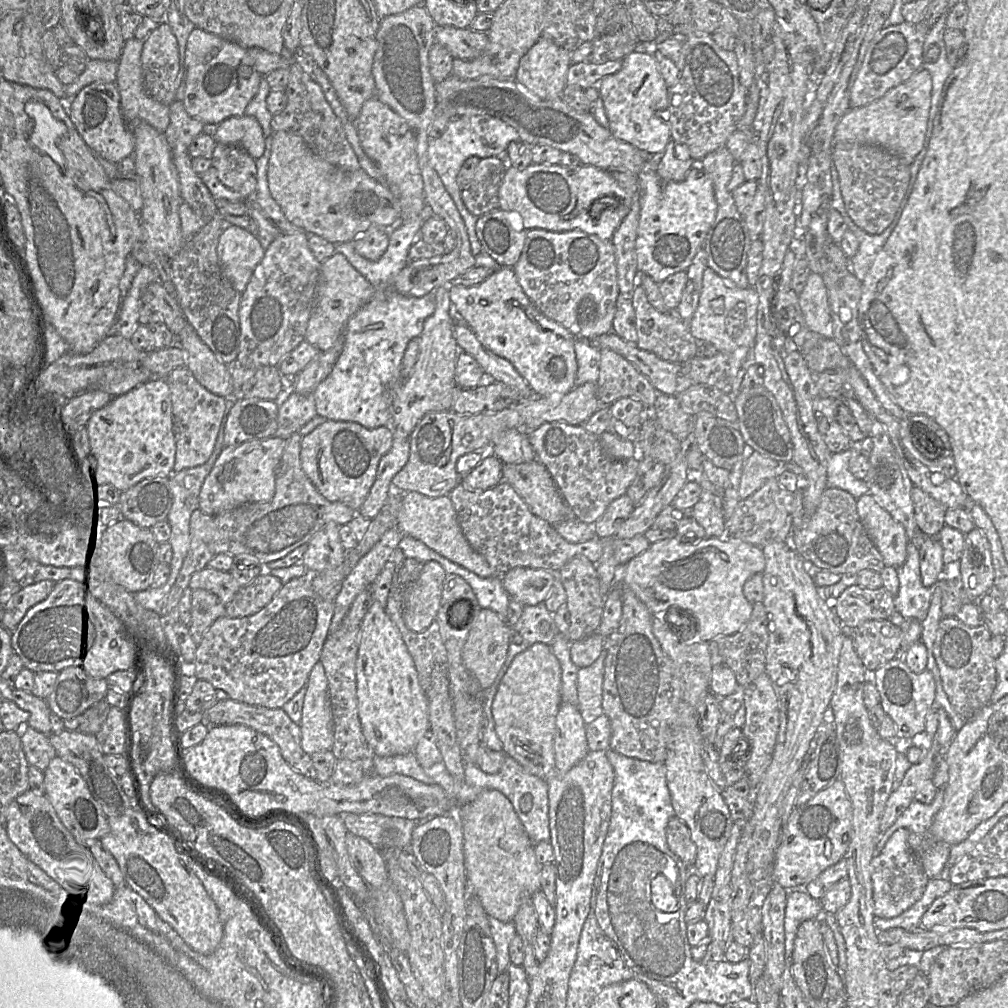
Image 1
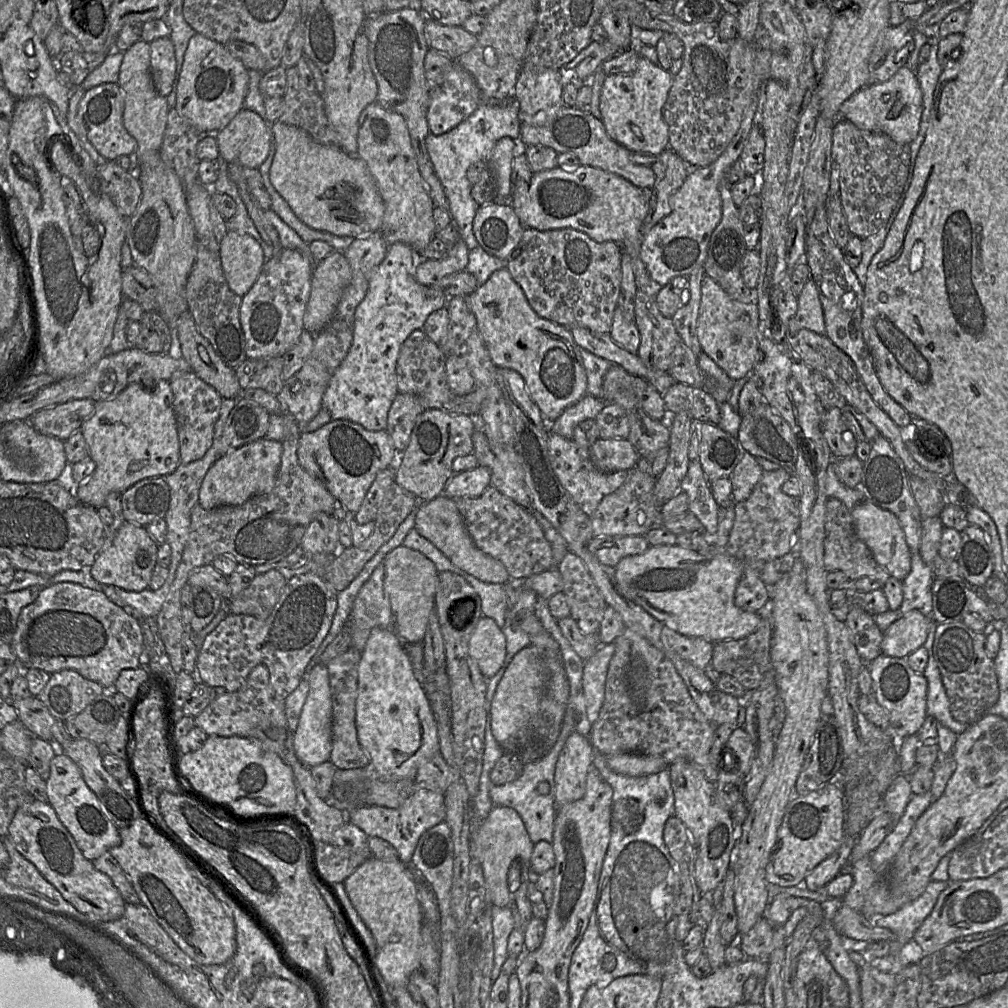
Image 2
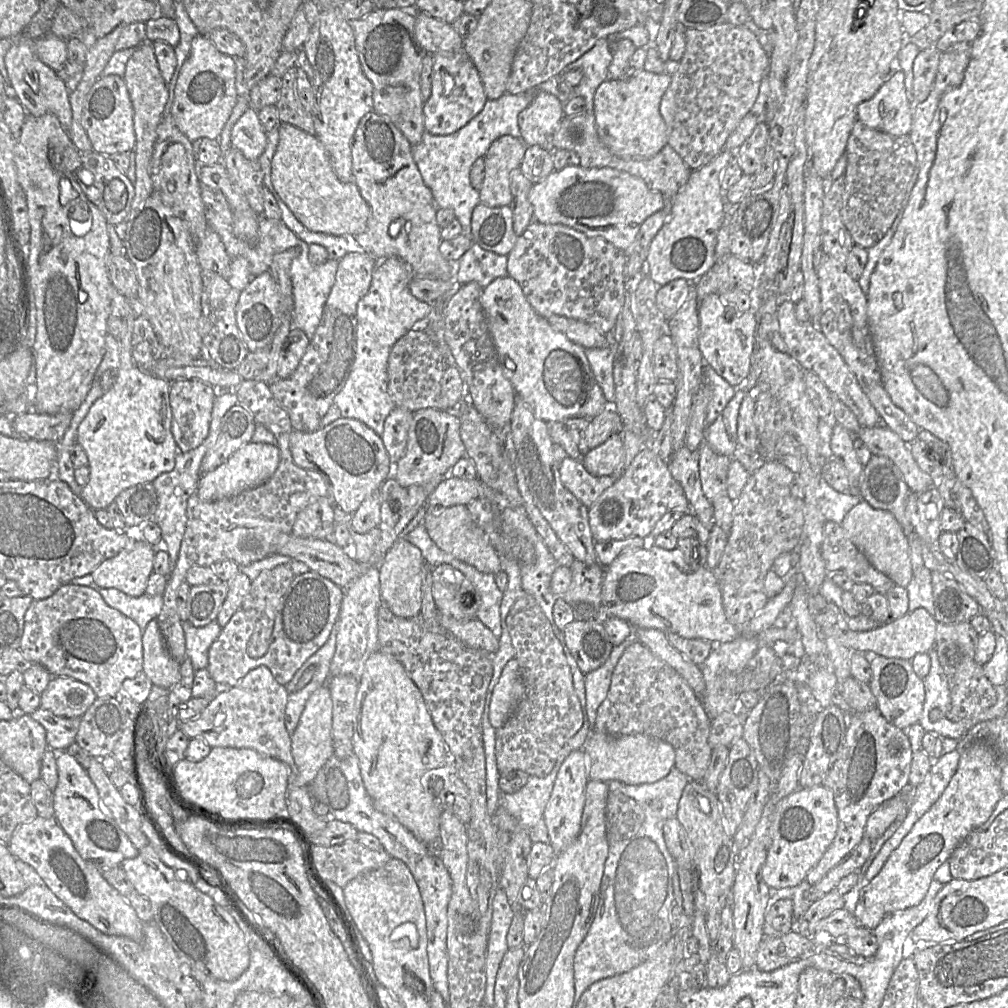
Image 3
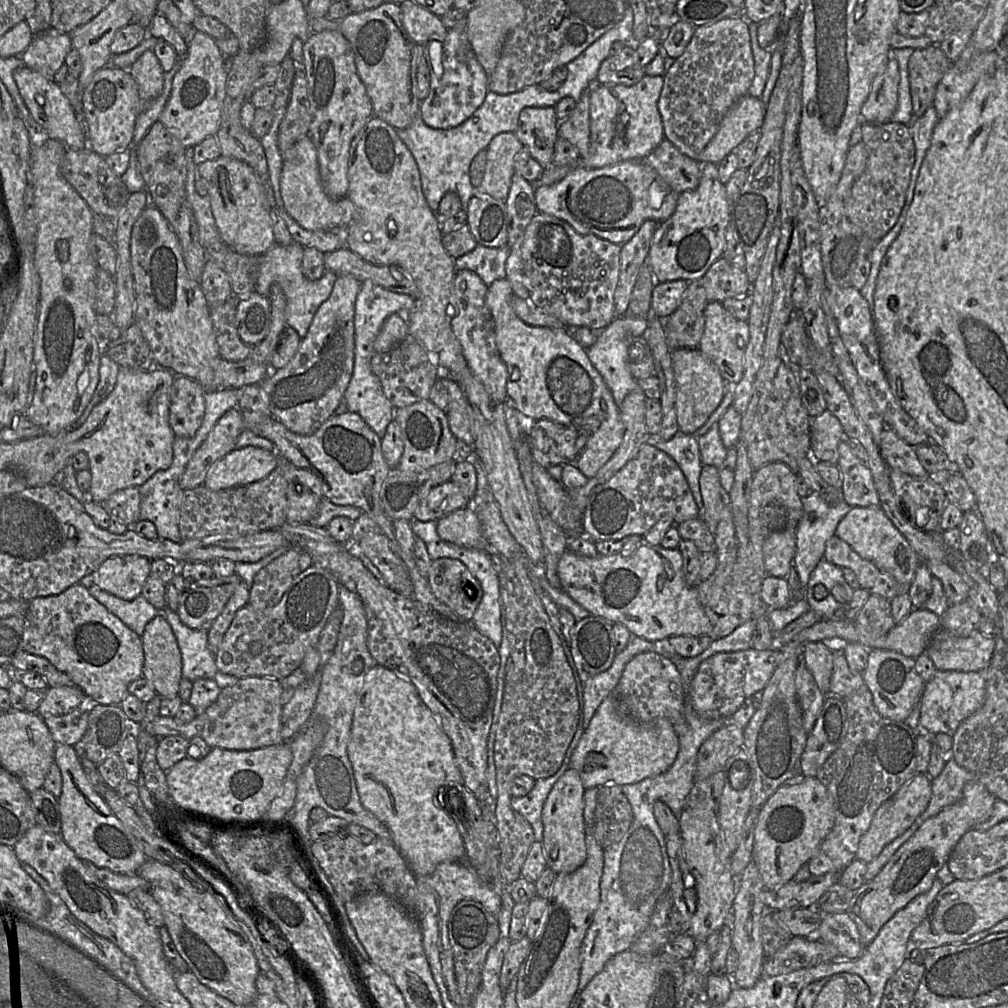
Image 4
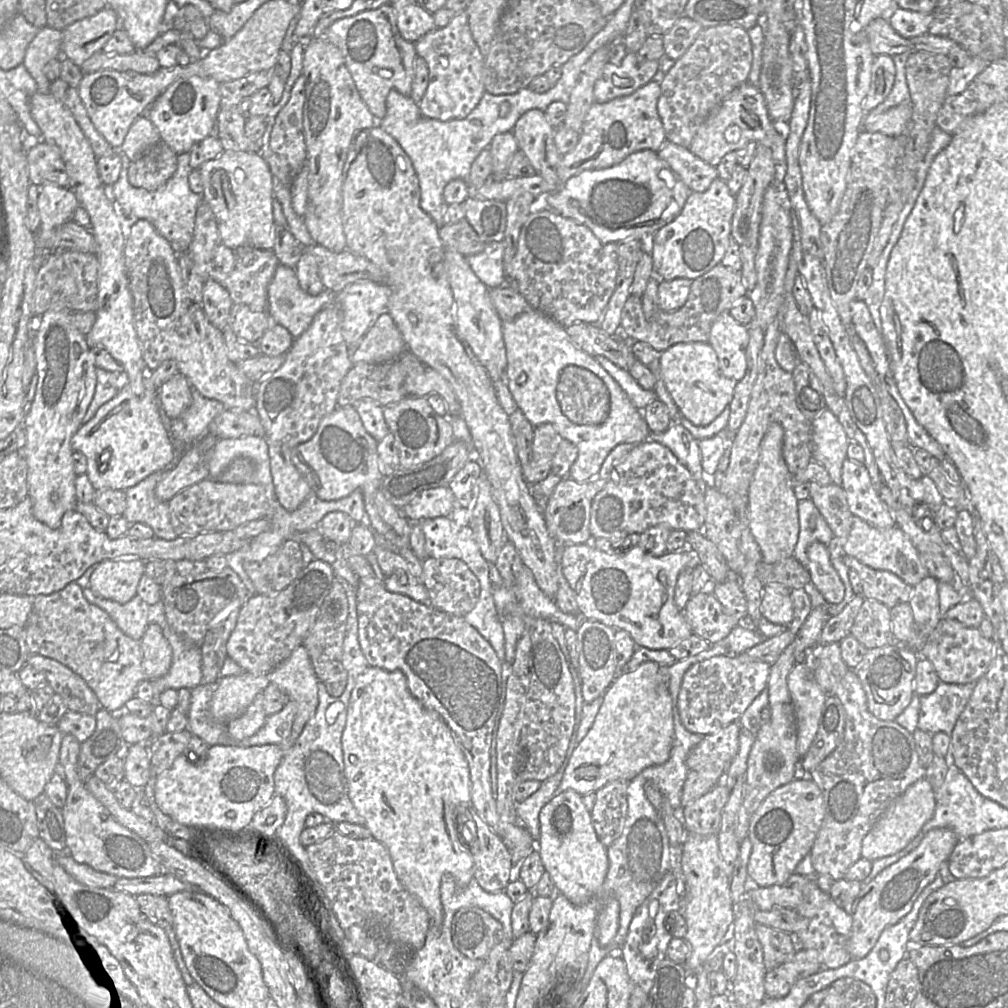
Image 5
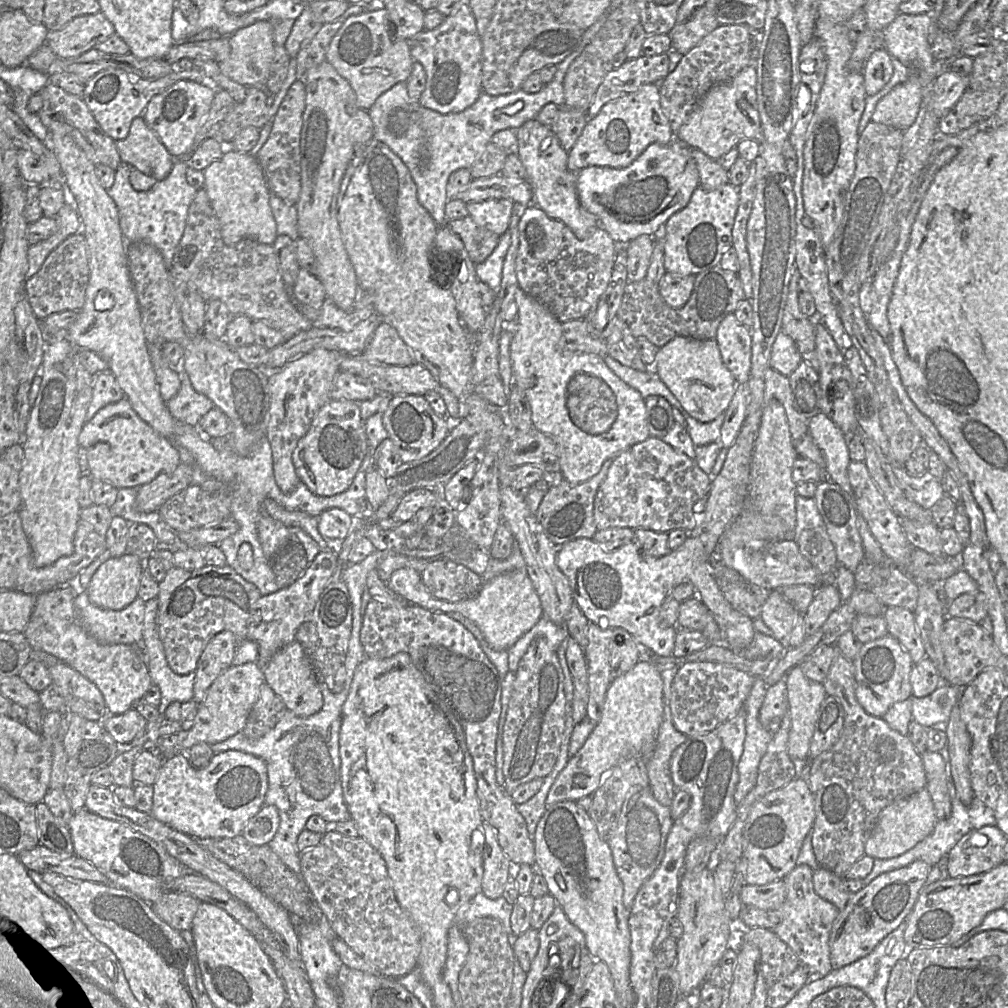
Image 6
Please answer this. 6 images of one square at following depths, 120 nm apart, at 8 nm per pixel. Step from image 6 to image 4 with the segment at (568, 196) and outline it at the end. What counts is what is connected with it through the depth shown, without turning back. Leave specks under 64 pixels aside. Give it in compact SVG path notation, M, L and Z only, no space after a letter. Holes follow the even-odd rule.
M526 107L520 112L514 134L544 168L553 165L559 123L555 107Z

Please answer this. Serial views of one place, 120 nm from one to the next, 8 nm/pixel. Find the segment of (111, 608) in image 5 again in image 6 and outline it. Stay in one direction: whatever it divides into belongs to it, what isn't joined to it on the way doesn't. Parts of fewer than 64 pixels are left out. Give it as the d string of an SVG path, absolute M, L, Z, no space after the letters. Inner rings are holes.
M76 589L74 606L83 628L100 644L140 645L145 617L145 602L141 598L122 610L106 610L93 605L86 590Z

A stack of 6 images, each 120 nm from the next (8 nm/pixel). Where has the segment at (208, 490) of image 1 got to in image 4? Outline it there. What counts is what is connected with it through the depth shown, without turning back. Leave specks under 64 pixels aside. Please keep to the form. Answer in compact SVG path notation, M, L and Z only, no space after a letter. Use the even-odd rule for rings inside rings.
M254 446L234 449L211 467L203 485L219 491L263 480L277 467L279 457L276 451Z

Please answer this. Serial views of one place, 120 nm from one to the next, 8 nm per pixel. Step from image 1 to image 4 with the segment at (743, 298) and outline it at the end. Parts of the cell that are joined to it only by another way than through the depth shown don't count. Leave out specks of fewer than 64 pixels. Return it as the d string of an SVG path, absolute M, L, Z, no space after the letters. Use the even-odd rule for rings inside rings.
M711 302L704 310L705 326L698 349L718 368L727 385L738 384L745 373L745 354L750 340L747 321L734 318L721 302Z

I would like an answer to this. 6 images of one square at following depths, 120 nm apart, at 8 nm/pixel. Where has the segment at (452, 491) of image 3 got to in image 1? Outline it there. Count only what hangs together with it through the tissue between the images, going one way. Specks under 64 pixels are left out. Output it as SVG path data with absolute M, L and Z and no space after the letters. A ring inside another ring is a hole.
M488 450L475 468L462 475L460 484L472 491L492 488L502 481L502 466L492 450Z

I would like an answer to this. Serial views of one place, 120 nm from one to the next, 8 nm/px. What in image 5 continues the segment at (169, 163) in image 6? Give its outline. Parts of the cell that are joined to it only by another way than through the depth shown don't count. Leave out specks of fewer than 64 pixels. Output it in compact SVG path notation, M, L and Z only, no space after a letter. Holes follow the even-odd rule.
M142 115L131 125L122 146L117 151L121 155L126 155L131 162L135 162L159 140L161 139L155 125L146 115Z

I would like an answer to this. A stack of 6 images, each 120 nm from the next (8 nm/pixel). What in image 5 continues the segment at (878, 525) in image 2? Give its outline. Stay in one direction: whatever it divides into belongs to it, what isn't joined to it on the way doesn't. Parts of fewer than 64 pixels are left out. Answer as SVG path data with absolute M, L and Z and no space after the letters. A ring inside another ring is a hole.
M854 516L850 534L842 545L842 552L873 569L890 571L910 586L917 585L929 576L928 569L920 559L917 547L909 536L896 525L890 528L877 528Z

